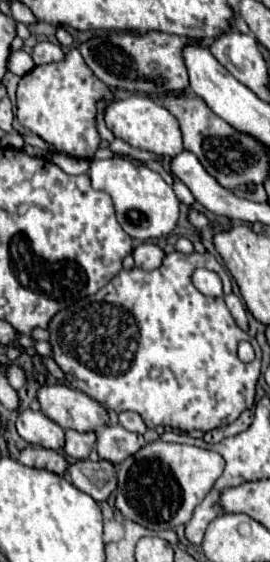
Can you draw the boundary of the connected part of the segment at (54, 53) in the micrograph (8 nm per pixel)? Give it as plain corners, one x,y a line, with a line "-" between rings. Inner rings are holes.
41,41
33,47
33,53
31,53
35,65
43,65
43,63
55,63
55,61
63,61
65,59
65,53
59,45
55,43
49,43
49,41

